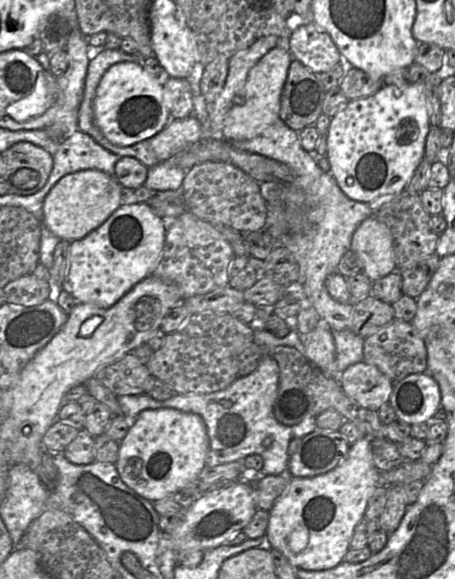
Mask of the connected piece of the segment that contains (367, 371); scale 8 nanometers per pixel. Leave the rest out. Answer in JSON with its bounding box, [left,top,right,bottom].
[340,361,394,412]

